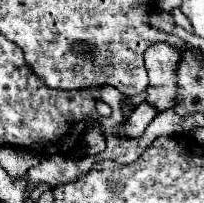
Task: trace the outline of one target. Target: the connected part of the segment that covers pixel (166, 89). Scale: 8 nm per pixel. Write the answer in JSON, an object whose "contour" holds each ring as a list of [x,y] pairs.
{"contour":[[[158,42],[146,50],[144,58],[150,76],[146,102],[160,112],[172,110],[172,102],[176,102],[176,62],[180,62],[180,54],[172,46]]]}

